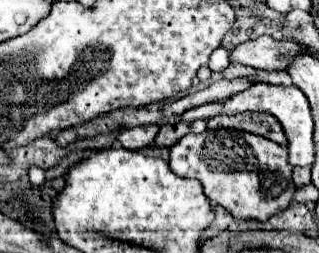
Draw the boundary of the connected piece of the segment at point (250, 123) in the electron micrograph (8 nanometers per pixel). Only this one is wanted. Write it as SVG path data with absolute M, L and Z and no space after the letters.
M239 113L239 115L217 115L207 121L207 129L239 129L267 137L281 147L287 147L287 137L281 123L271 113Z

